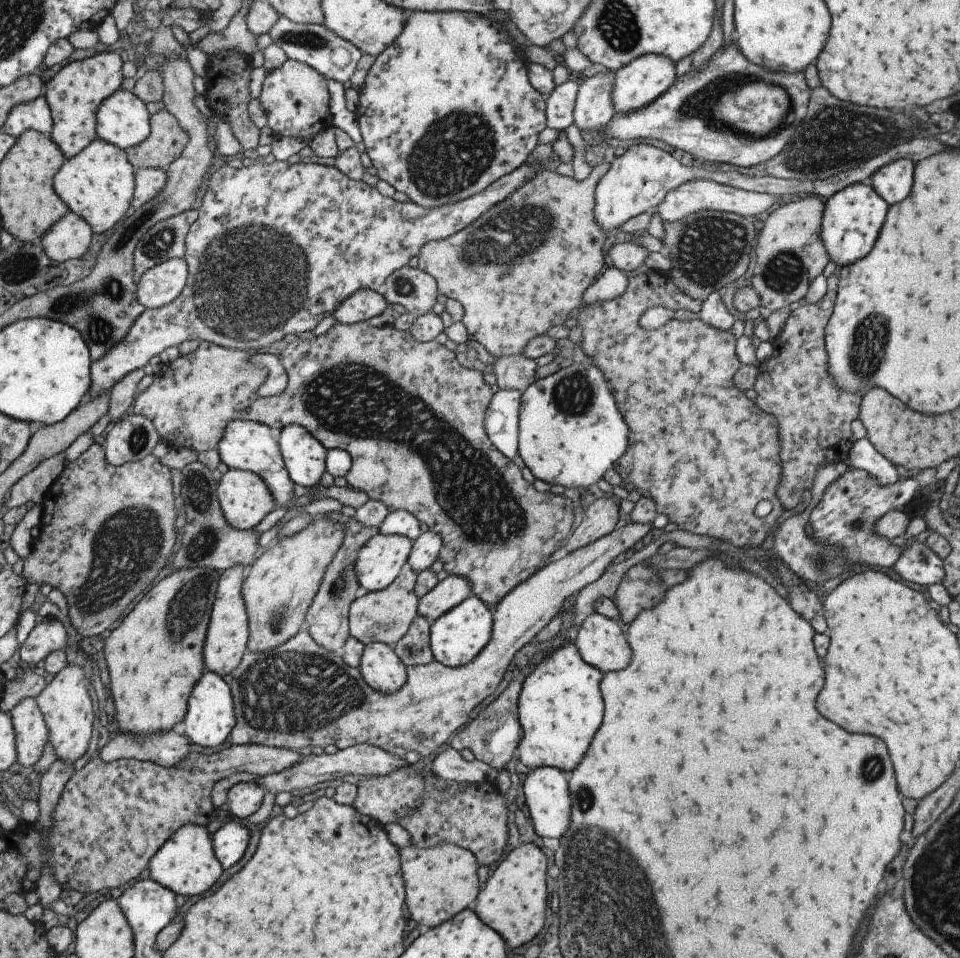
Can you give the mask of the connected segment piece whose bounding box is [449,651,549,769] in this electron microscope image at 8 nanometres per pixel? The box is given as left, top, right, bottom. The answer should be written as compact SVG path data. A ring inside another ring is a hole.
M542 651L535 654L531 662L527 667L522 669L521 672L513 678L507 688L499 694L499 696L493 700L488 706L483 708L477 716L469 721L463 730L454 732L449 740L449 746L459 752L459 750L470 750L477 761L484 762L490 767L496 769L503 768L511 756L513 756L513 750L518 746L520 739L522 738L522 728L518 721L518 712L516 711L518 705L518 696L522 680L526 677L526 674L540 661L541 657L544 657L545 653L549 651Z

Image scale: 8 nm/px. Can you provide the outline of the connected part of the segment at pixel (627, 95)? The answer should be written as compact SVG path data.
M655 53L638 56L619 70L614 71L612 88L614 115L631 112L648 105L657 96L663 94L674 83L675 79L675 63L671 62L671 59Z

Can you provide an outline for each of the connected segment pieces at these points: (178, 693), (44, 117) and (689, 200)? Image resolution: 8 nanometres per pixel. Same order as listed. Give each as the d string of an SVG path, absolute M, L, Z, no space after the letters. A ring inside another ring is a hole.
M203 567L175 569L168 576L165 576L160 582L157 582L152 588L149 588L142 598L133 606L133 609L121 620L117 628L111 631L104 641L103 654L104 661L108 668L110 676L111 694L113 694L113 702L115 702L115 718L119 724L121 732L133 732L133 734L151 734L159 730L167 730L171 726L177 724L177 729L181 725L186 711L186 702L193 688L193 685L199 680L204 671L204 662L201 660L201 646L203 646L206 635L206 628L210 617L210 610L216 595L218 585L219 572L213 569Z
M36 96L30 101L19 103L9 113L5 126L1 129L16 139L24 130L33 129L49 136L53 116L43 96Z
M697 177L696 179L686 180L669 189L667 194L660 200L660 203L655 206L655 209L659 213L661 223L663 221L675 222L683 218L686 214L705 209L735 213L750 219L755 214L765 215L774 206L781 202L786 202L791 197L795 196L777 197L766 193L754 193L717 183L713 179Z

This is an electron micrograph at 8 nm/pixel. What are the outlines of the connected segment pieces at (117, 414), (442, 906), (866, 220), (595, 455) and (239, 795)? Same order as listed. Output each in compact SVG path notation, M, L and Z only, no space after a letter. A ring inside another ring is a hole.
M135 369L125 374L113 385L113 388L108 392L109 407L106 414L109 421L119 420L125 410L129 408L129 405L134 401L135 386L143 375L141 369Z
M441 843L426 849L409 846L398 849L398 853L404 882L404 903L407 905L410 918L416 924L433 928L460 910L471 907L479 887L477 887L478 862L469 850Z
M852 183L827 197L822 210L819 234L828 260L842 267L865 256L875 242L886 212L887 203L869 183Z
M581 362L558 369L554 374L533 381L520 393L518 408L518 455L534 478L551 486L581 488L595 485L605 470L622 456L627 446L628 428L623 424L608 382L592 362Z
M238 782L226 792L225 809L237 818L247 818L260 807L264 790L251 782Z

